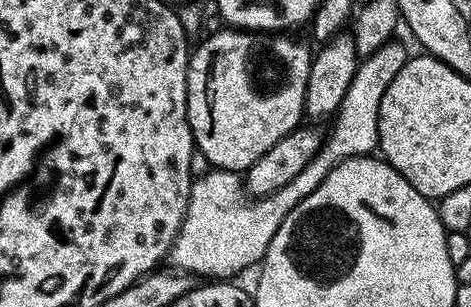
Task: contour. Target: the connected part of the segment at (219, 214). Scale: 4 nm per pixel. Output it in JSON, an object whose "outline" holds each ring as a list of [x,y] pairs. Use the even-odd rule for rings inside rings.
{"outline":[[[390,40],[387,44],[383,44],[383,48],[379,48],[375,53],[360,59],[355,76],[351,80],[351,88],[347,88],[347,96],[343,96],[343,100],[341,101],[341,109],[337,111],[335,117],[332,119],[332,122],[334,121],[333,131],[328,131],[321,150],[303,168],[303,172],[300,172],[299,176],[295,176],[289,184],[284,184],[283,188],[271,192],[270,195],[254,197],[250,200],[247,197],[246,191],[243,189],[242,179],[231,170],[213,168],[208,171],[210,174],[205,174],[198,182],[196,179],[192,183],[185,219],[179,228],[177,238],[174,240],[171,249],[171,262],[173,258],[172,265],[176,269],[190,276],[202,274],[202,279],[205,280],[229,280],[237,276],[233,274],[243,273],[248,266],[256,267],[261,259],[265,257],[265,253],[275,236],[275,232],[279,232],[279,224],[283,224],[283,220],[287,220],[287,212],[291,212],[291,208],[295,208],[295,204],[299,204],[307,196],[311,196],[311,192],[315,192],[315,188],[319,188],[319,184],[323,184],[323,180],[343,160],[369,156],[378,149],[379,101],[373,100],[369,106],[369,94],[377,96],[383,92],[387,92],[391,80],[395,80],[395,76],[399,76],[399,72],[405,66],[407,61],[405,46],[403,43],[397,41]]]}

